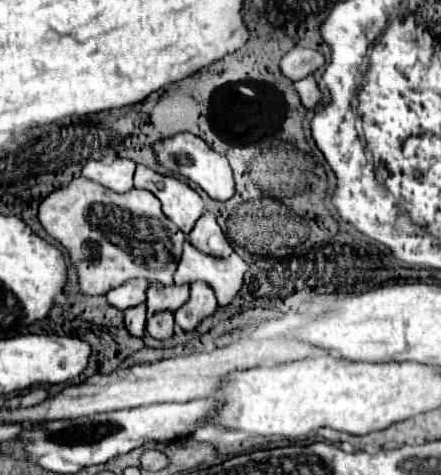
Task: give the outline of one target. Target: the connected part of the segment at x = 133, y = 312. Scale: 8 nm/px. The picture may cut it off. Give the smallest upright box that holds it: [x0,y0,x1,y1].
[123,303,145,337]

